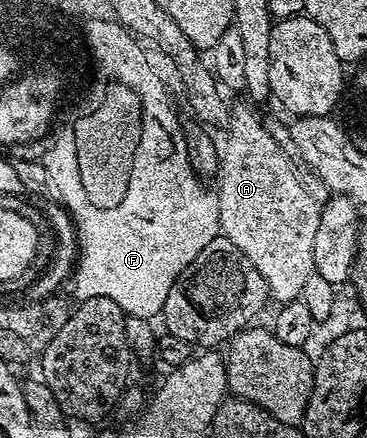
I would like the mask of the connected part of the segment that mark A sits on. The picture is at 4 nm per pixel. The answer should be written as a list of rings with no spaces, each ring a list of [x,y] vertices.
[[[249,103],[246,104],[233,105],[229,109],[226,126],[226,130],[229,130],[228,140],[218,166],[219,175],[222,176],[220,192],[216,194],[218,226],[223,237],[238,247],[248,262],[261,272],[271,299],[287,304],[301,295],[308,276],[315,271],[313,250],[320,204],[300,180],[292,164],[293,159],[274,143],[274,138],[265,130],[263,119],[257,116]]]

